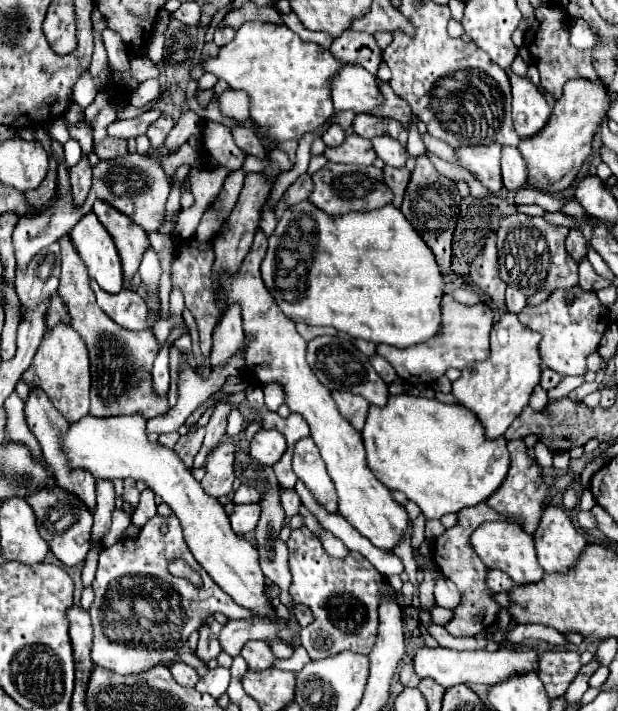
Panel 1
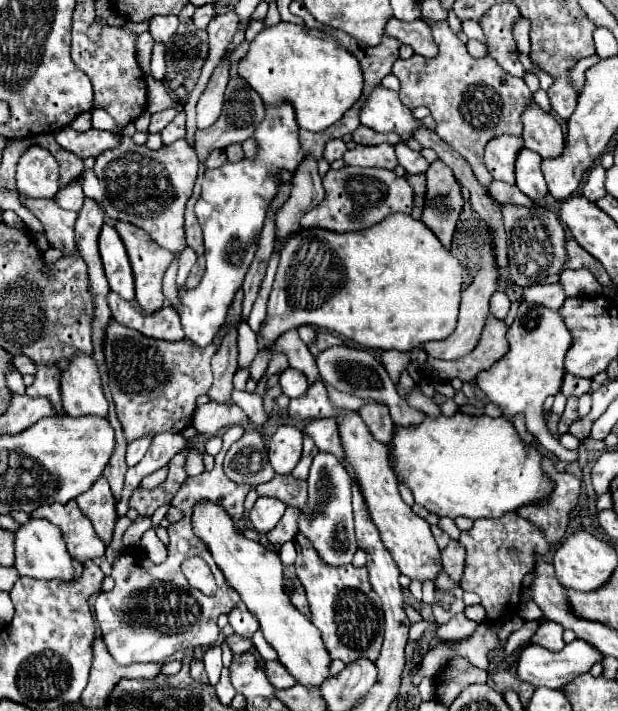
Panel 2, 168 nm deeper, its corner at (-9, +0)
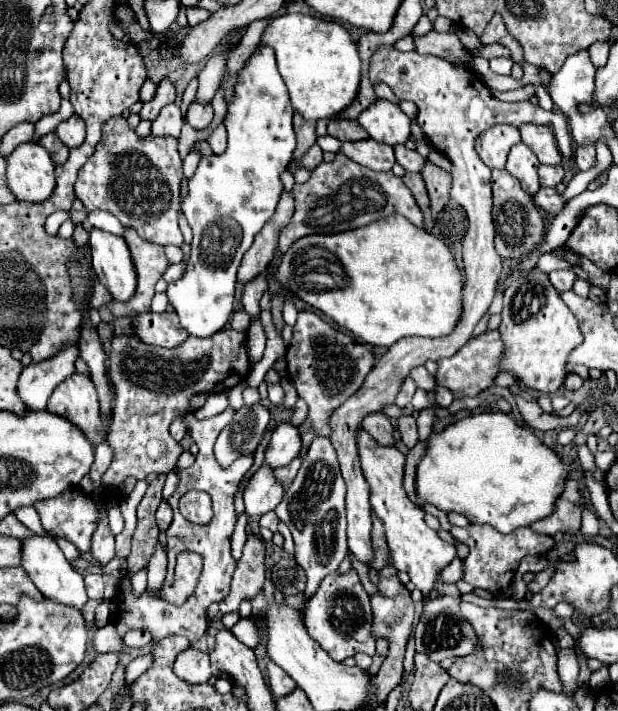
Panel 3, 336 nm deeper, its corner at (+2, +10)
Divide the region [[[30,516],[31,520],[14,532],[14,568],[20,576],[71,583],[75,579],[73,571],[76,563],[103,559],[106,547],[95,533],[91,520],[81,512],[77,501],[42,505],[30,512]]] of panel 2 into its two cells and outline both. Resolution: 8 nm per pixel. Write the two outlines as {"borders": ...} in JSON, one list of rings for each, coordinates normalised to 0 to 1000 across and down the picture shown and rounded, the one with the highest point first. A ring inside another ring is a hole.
{"borders":[[[[125,705],[68,710],[49,720],[49,726],[78,731],[83,738],[95,743],[108,775],[123,792],[167,786],[172,769],[154,750],[147,731],[131,720]]],[[[50,729],[42,737],[32,738],[23,748],[24,754],[24,797],[32,810],[58,816],[97,816],[115,820],[121,814],[120,799],[123,790],[112,775],[92,740],[83,738],[78,731]]]]}

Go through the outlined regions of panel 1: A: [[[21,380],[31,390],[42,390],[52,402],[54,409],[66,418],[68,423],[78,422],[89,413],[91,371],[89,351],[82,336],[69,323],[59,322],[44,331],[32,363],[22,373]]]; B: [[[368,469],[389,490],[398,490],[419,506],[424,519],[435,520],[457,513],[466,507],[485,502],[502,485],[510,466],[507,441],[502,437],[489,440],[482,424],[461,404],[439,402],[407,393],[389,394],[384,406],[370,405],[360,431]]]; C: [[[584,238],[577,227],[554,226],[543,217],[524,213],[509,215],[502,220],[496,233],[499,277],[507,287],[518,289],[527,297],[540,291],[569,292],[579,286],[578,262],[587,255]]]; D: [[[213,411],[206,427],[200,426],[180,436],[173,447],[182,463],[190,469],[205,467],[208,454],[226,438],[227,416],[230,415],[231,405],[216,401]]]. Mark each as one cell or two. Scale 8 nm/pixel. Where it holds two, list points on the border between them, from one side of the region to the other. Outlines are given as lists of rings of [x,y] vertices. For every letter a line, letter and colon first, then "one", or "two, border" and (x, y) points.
A: one
B: one
C: two, border (569, 229), (564, 241), (565, 250), (577, 263)
D: two, border (205, 427), (203, 440), (192, 460), (193, 468)

